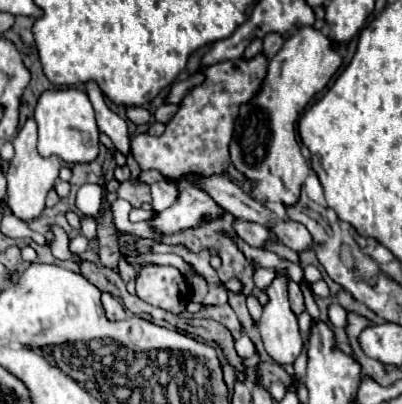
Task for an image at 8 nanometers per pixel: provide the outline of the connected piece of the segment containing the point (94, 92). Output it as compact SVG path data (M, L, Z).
M87 83L87 95L91 99L91 105L95 109L95 117L97 117L97 125L99 131L105 133L111 143L117 147L117 151L121 151L125 157L129 155L131 149L131 141L129 141L129 133L127 133L127 123L115 115L113 111L109 111L109 107L105 105L105 97L99 91L97 83Z

